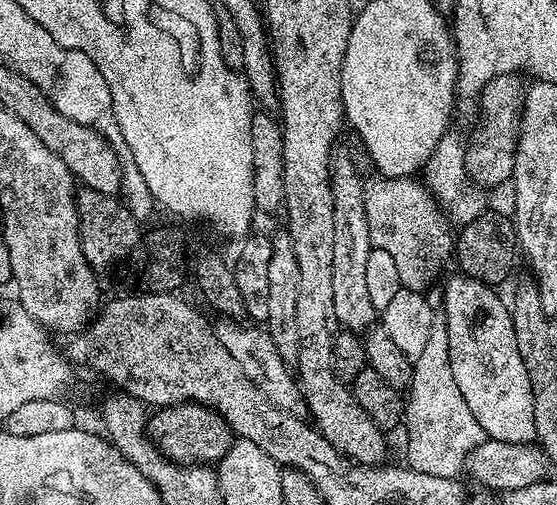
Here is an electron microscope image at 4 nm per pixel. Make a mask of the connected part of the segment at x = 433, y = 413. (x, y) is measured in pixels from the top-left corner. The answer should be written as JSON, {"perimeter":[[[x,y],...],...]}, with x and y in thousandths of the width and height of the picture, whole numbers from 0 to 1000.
{"perimeter":[[[781,640],[776,646],[768,679],[763,681],[761,695],[756,697],[754,707],[741,713],[743,741],[738,745],[738,754],[732,764],[732,792],[725,802],[725,851],[729,850],[729,907],[727,919],[734,927],[754,933],[761,941],[783,941],[785,945],[811,945],[820,947],[822,935],[828,939],[837,925],[837,911],[840,901],[855,887],[862,885],[865,873],[874,871],[873,855],[862,846],[862,838],[855,838],[855,822],[847,822],[847,814],[840,814],[840,798],[833,798],[833,782],[826,782],[826,766],[819,766],[819,750],[811,750],[811,711],[804,703],[804,655],[799,642]]]}

